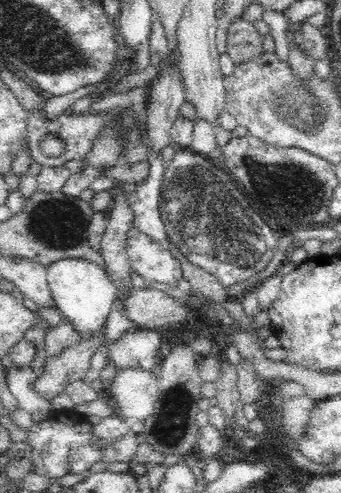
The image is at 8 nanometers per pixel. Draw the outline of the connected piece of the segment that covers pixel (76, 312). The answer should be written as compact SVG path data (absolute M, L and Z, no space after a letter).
M78 258L60 259L46 268L47 282L62 316L68 318L81 338L97 333L105 325L117 293L105 270L88 259Z

